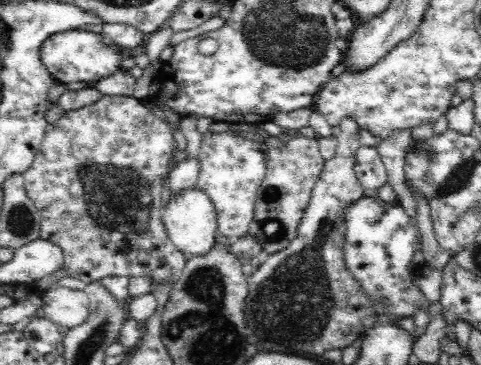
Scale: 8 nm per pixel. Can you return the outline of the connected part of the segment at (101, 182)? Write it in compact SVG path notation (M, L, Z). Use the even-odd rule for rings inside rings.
M103 95L89 106L77 110L64 111L62 117L53 124L46 126L45 139L35 155L31 166L22 174L26 195L33 201L41 215L39 237L45 241L53 242L63 251L64 263L62 268L68 276L81 280L86 285L98 282L109 276L127 276L129 279L136 276L147 276L153 279L153 288L163 285L178 276L185 266L187 256L175 248L173 241L169 239L162 221L161 190L163 183L168 178L173 163L173 153L176 150L176 142L171 127L167 122L151 113L142 101L131 96L107 96Z

